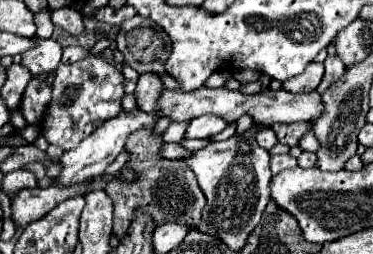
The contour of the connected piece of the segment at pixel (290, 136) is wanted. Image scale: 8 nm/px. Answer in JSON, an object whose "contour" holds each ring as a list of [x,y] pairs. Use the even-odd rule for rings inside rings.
{"contour":[[[294,123],[294,125],[274,125],[274,131],[278,135],[280,143],[286,143],[290,147],[298,145],[298,141],[302,139],[304,133],[308,133],[312,129],[310,123]]]}

